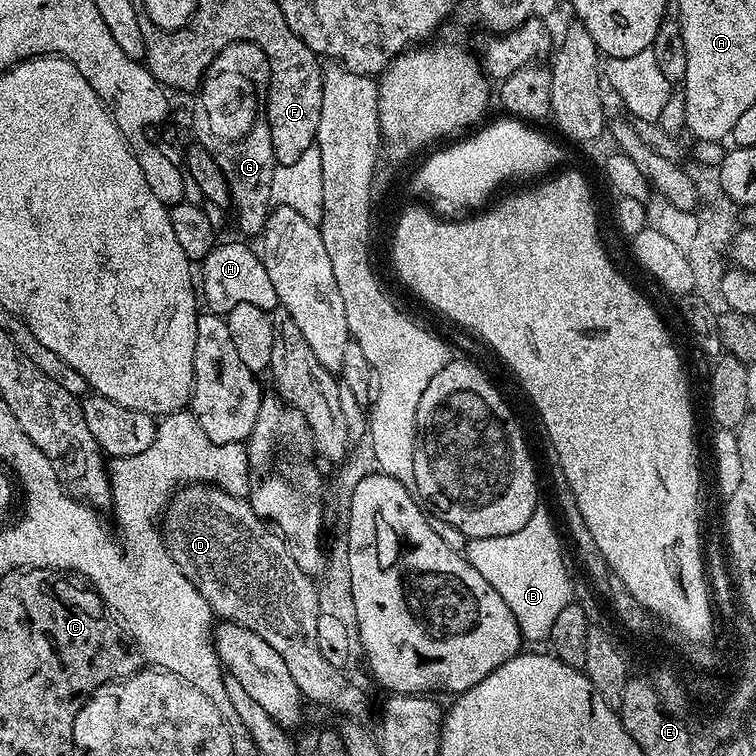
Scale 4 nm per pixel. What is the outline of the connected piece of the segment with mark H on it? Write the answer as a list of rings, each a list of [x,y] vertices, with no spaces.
[[[242,242],[217,243],[206,259],[201,261],[200,268],[202,268],[200,290],[203,301],[205,298],[207,309],[216,315],[226,316],[235,306],[240,305],[256,306],[267,312],[275,311],[279,307],[279,300],[274,291],[274,286],[271,285],[270,276],[266,272],[263,259],[257,253],[255,255],[253,250]]]

